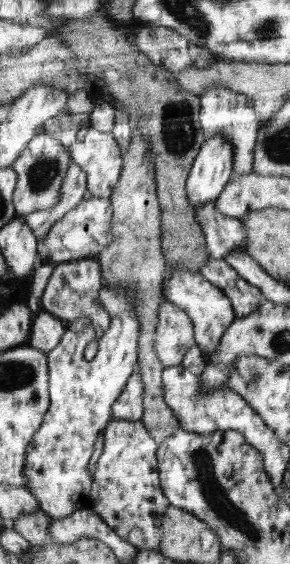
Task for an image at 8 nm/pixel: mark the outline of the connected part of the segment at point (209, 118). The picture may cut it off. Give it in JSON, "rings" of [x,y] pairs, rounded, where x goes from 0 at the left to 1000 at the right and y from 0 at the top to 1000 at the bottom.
{"rings":[[[741,152],[721,156],[710,165],[690,170],[686,213],[690,225],[703,230],[703,243],[724,246],[738,241],[779,243],[800,250],[800,261],[810,262],[810,314],[862,310],[869,307],[876,273],[872,262],[883,261],[883,241],[900,227],[893,209],[869,193],[866,177],[852,170],[828,167],[810,160],[776,156],[776,152]]]}

